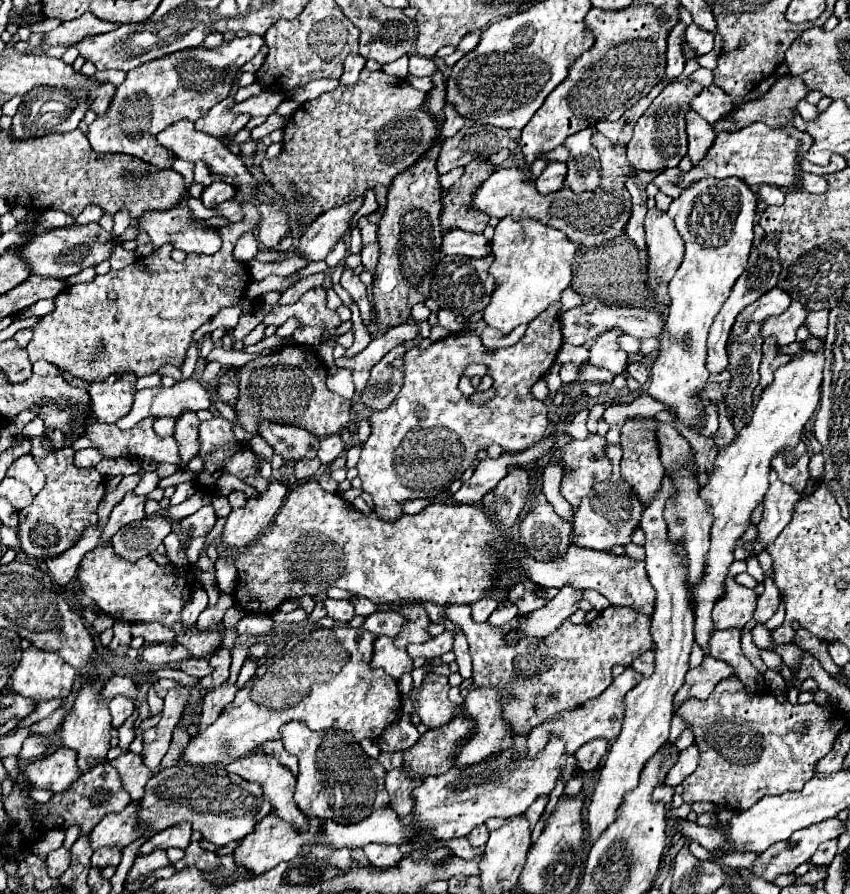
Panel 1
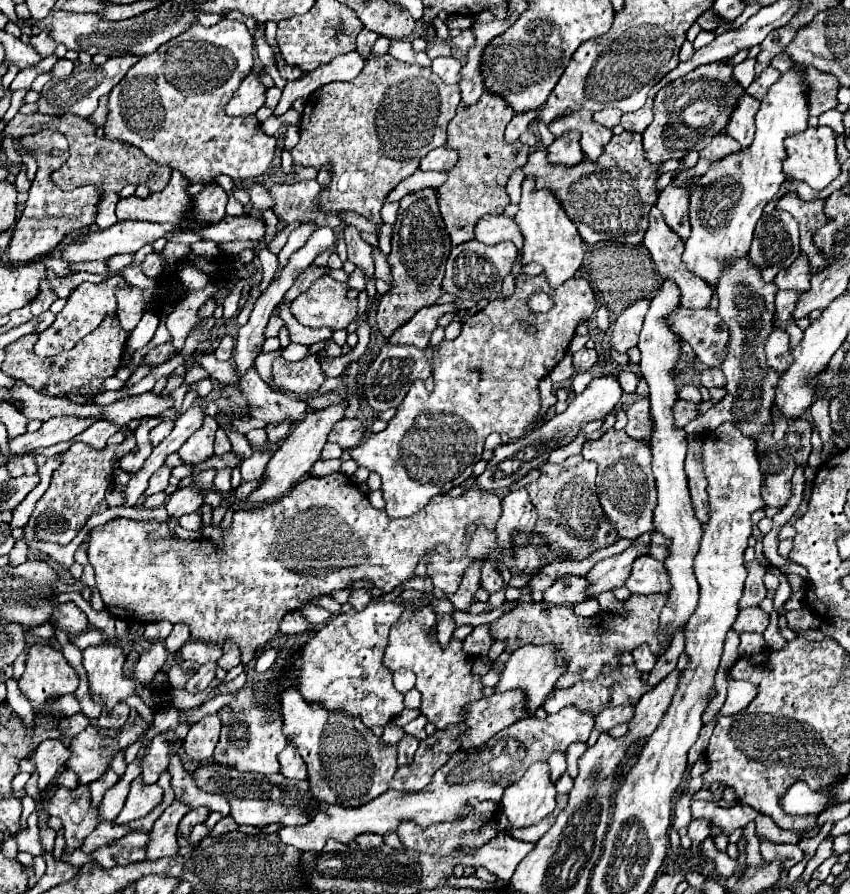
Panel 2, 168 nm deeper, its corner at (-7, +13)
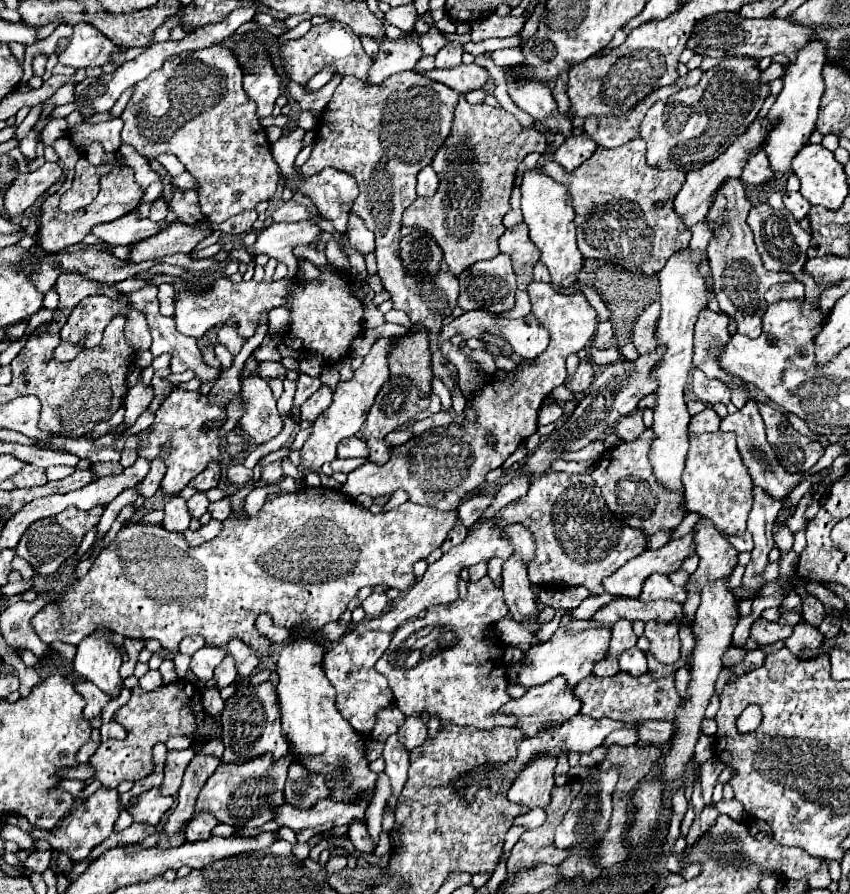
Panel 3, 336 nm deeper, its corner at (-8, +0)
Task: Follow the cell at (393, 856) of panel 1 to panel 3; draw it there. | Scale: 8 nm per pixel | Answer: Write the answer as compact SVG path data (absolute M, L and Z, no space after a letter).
M354 823L352 827L348 827L348 837L350 837L350 841L358 853L374 853L374 841L368 835L366 825Z

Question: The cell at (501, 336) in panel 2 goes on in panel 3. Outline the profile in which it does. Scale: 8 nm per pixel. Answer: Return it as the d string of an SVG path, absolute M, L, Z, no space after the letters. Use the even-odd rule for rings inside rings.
M532 281L528 285L528 295L530 295L530 301L532 301L532 315L550 333L550 345L546 347L546 351L540 353L536 359L532 359L532 363L526 363L526 361L518 363L518 367L510 373L504 373L502 379L488 377L486 383L480 383L478 391L474 391L472 397L468 399L468 407L476 413L476 421L470 421L470 419L464 417L462 423L452 421L448 427L428 429L422 435L412 437L404 445L392 447L392 459L388 459L388 463L378 465L378 463L368 461L368 463L360 465L356 471L350 471L348 481L342 485L346 495L350 495L352 499L356 499L360 493L390 497L396 489L404 489L408 493L408 501L412 501L416 505L428 505L428 507L436 507L440 511L456 511L460 501L470 491L474 491L476 487L480 487L484 483L484 477L486 477L488 471L500 467L506 461L506 457L520 447L522 441L526 441L530 435L536 433L536 429L538 429L538 409L540 409L542 401L550 395L550 391L554 387L564 383L564 379L566 379L566 367L564 367L566 357L570 353L576 353L576 351L584 349L590 343L592 335L596 333L598 319L596 319L594 307L588 303L584 293L562 295L550 283ZM488 437L494 437L494 443L488 443Z

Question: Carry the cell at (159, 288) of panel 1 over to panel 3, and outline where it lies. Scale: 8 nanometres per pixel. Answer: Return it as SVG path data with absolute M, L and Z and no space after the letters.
M60 341L60 345L54 349L54 359L64 363L64 361L72 361L80 351L84 351L82 343L70 343L70 341Z

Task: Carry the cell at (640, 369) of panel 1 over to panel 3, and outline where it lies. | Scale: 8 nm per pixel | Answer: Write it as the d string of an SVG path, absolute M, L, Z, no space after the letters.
M590 345L590 355L592 355L592 363L596 365L608 365L608 363L614 363L618 360L626 360L626 358L614 347L610 349L596 349Z

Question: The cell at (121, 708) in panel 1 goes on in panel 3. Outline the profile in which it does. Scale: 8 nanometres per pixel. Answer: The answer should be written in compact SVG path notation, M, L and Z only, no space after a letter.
M110 721L100 727L100 735L102 735L102 741L108 741L108 739L126 739L128 733L116 721Z

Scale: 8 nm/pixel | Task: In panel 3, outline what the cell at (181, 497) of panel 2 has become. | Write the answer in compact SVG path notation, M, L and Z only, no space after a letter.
M196 493L194 497L188 499L188 513L194 517L194 519L200 519L204 513L206 513L206 507L208 507L208 499L204 493Z

